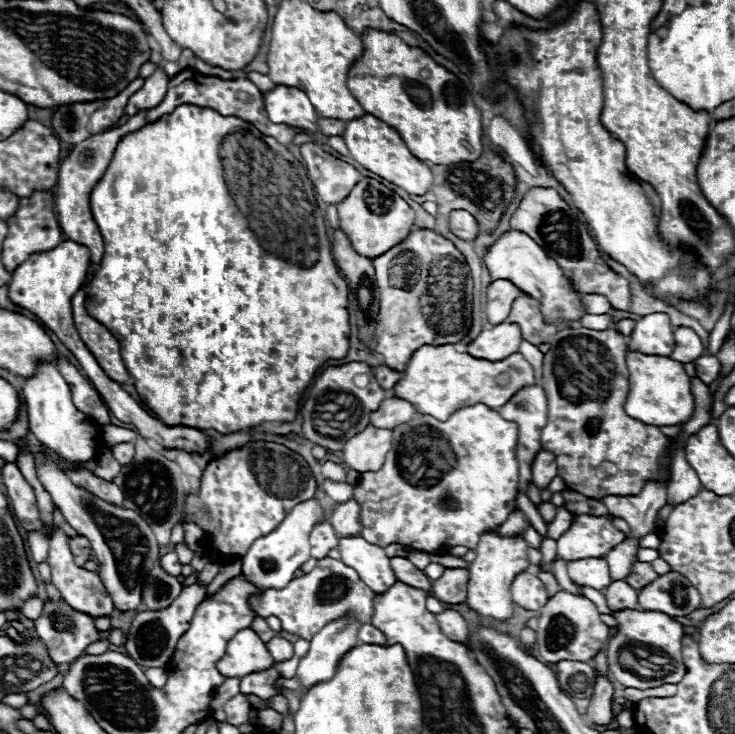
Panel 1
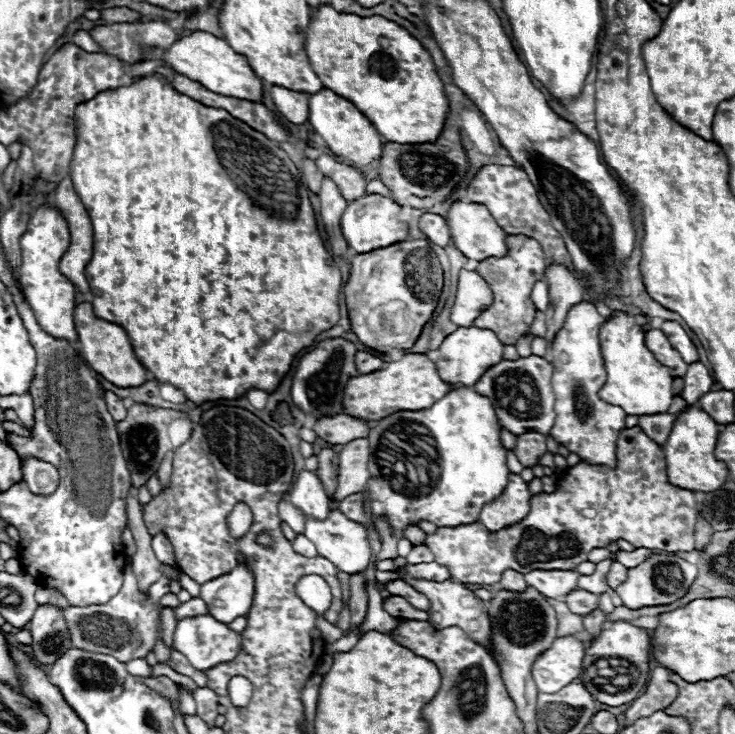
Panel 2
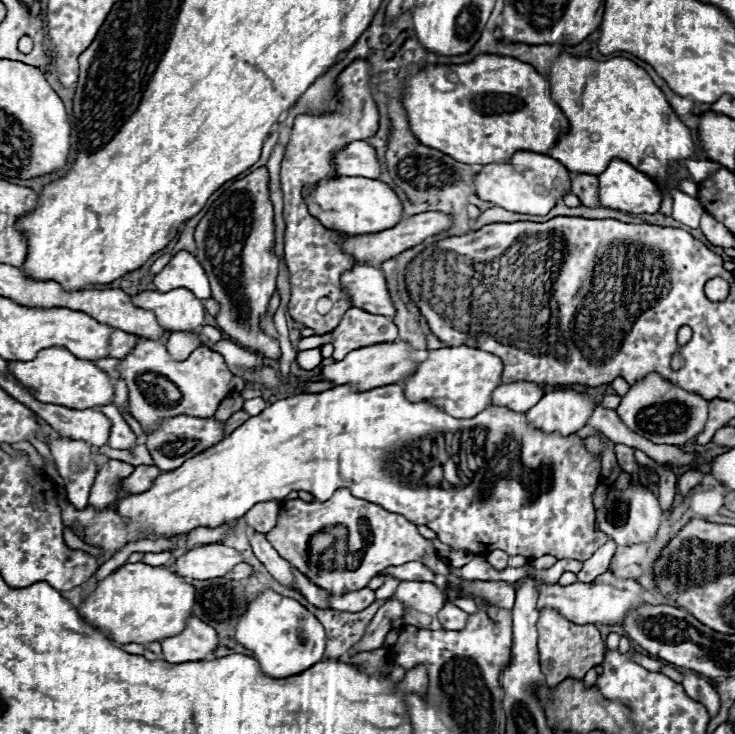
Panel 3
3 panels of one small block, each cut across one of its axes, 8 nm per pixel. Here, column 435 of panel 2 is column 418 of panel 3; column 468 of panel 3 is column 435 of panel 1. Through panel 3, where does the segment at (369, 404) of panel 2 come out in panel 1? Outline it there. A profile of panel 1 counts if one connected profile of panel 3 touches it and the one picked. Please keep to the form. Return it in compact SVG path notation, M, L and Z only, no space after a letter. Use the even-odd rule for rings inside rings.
M444 344L418 348L412 354L406 372L402 374L402 380L394 386L392 394L412 402L420 414L430 414L438 420L446 420L454 410L476 402L488 404L490 408L500 408L520 388L532 386L534 382L536 380L532 366L518 352L504 360L490 362L474 358L466 352L458 352L454 344Z

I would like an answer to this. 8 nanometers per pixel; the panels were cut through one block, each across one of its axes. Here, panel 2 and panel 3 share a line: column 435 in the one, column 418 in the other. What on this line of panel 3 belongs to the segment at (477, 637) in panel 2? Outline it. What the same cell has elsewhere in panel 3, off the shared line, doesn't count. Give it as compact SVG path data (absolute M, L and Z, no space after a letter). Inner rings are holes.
M402 580L394 596L398 596L402 604L406 604L404 624L412 624L418 628L430 628L430 630L442 628L436 614L438 614L438 608L442 608L442 604L446 602L446 598L434 584Z

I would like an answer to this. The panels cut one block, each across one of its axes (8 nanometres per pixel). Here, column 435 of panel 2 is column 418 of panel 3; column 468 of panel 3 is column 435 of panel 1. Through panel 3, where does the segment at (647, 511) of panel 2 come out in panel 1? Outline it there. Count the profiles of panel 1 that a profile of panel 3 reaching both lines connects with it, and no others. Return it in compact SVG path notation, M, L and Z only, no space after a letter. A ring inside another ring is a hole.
M446 568L442 578L432 582L432 596L444 604L460 604L468 592L468 570Z

